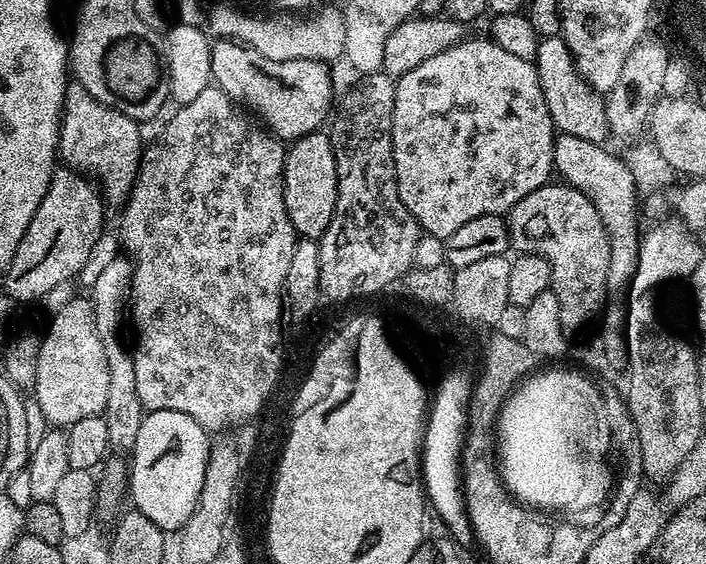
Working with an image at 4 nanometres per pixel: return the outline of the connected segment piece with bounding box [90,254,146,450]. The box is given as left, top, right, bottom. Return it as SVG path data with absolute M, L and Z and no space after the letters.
M127 255L116 256L92 280L92 317L98 342L102 342L102 354L106 354L106 366L110 370L110 387L106 397L103 418L108 431L108 443L113 449L131 450L138 438L138 426L142 426L146 410L138 402L138 390L134 383L134 362L129 349L120 341L120 323L126 320L126 301L132 290L132 261Z

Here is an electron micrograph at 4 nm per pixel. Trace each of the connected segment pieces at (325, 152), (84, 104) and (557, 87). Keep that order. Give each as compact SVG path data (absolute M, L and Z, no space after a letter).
M317 130L306 134L300 140L291 141L284 158L284 201L286 214L294 226L297 237L319 241L320 236L330 226L330 218L336 205L336 163L332 149L332 137L327 131Z
M69 83L64 95L64 112L60 116L59 159L73 171L98 182L99 191L109 205L112 203L123 206L136 184L136 176L140 172L140 162L146 147L145 141L140 141L140 128L141 125L126 114L98 102L98 98L94 98L94 94L90 94L90 90L86 90L81 84Z
M563 36L543 37L534 63L538 82L542 86L542 94L546 98L546 106L550 110L550 118L557 133L574 134L574 138L586 138L590 142L603 145L609 135L604 113L605 97L581 78Z

